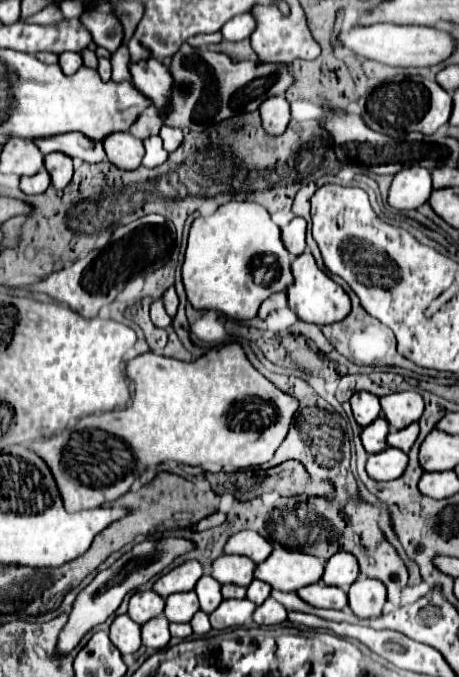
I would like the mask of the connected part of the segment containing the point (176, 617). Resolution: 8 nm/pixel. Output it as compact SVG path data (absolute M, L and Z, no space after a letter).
M195 592L173 594L165 600L165 616L169 622L189 622L199 610L199 600Z

